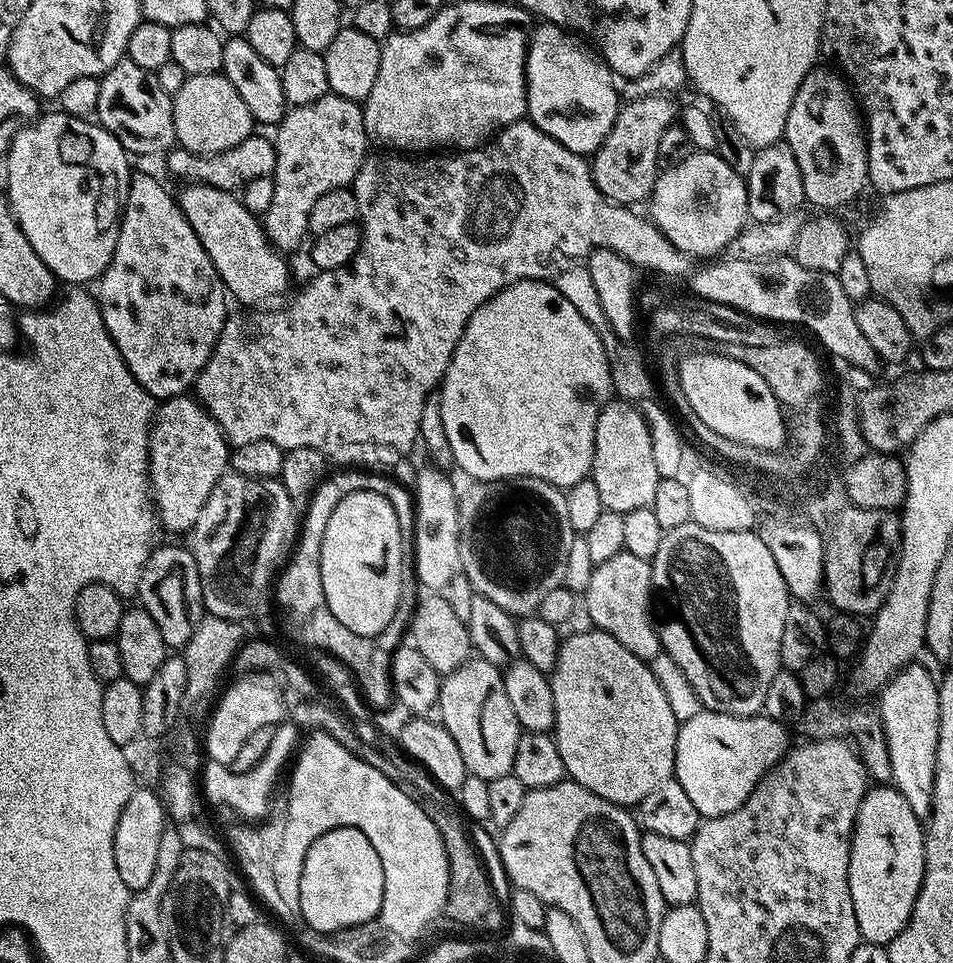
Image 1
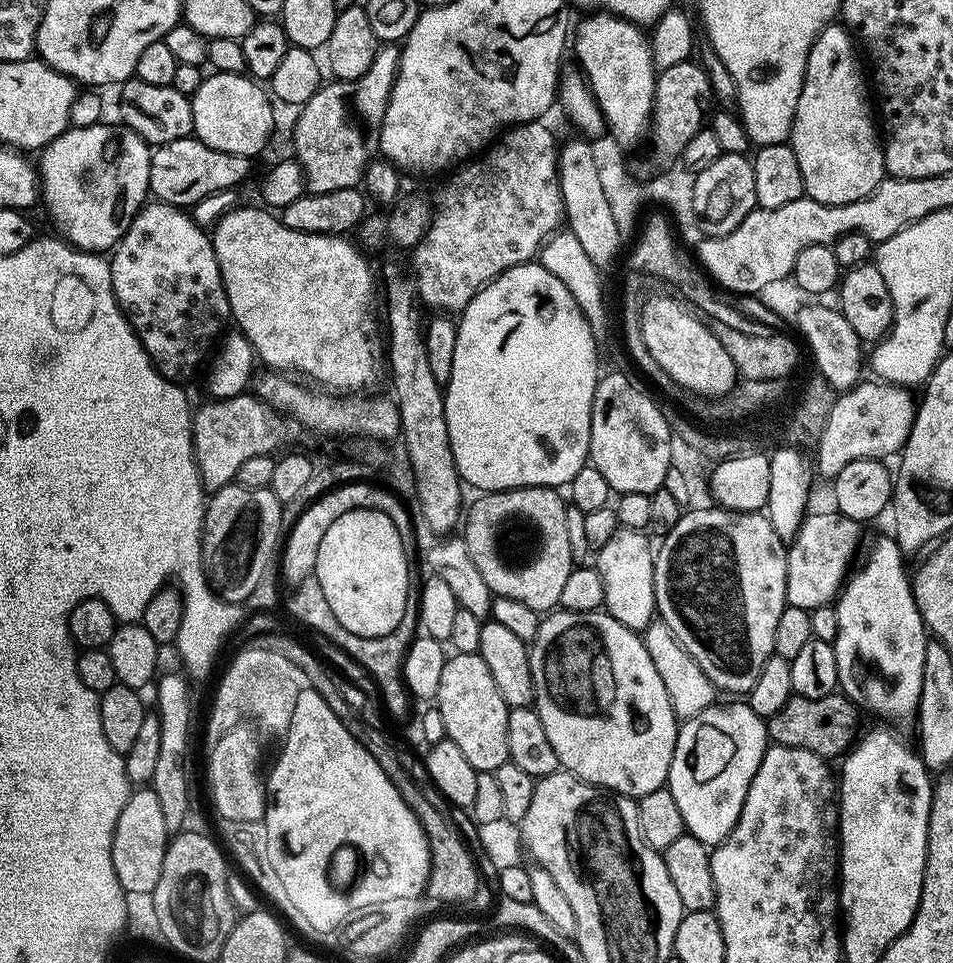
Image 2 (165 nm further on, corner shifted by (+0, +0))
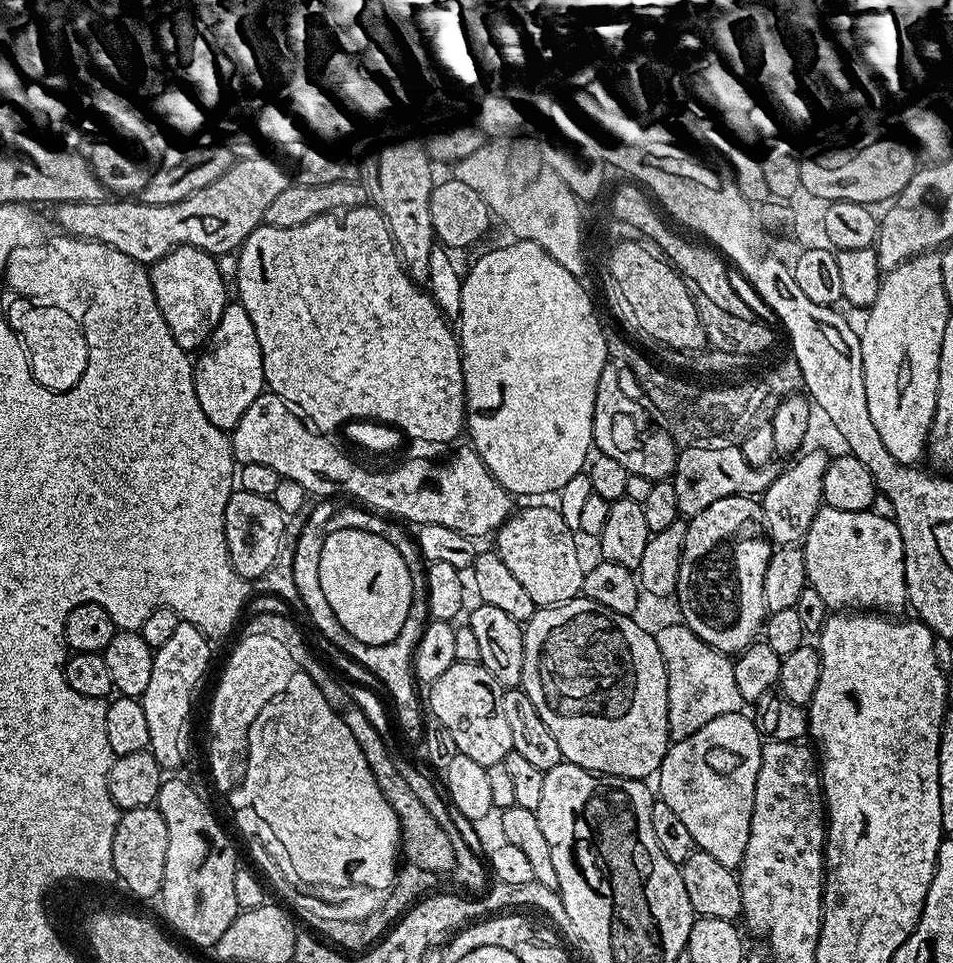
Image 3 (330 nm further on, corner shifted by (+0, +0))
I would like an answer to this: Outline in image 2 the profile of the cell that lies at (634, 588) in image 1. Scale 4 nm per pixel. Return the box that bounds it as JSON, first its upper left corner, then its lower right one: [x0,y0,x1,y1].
[594,528,657,633]

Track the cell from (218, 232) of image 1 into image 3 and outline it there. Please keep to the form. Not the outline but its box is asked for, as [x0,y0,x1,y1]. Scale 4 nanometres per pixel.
[234,206,466,446]

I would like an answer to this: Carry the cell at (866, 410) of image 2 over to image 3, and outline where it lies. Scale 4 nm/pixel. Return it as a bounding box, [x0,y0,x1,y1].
[762,452,830,545]

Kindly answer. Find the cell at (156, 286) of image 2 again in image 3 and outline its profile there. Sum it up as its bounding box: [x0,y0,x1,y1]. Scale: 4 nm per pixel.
[148,248,230,354]

